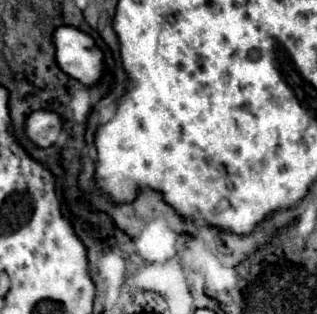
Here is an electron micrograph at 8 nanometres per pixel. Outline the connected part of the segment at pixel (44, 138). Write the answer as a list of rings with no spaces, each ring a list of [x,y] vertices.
[[[34,111],[26,121],[26,133],[38,147],[50,147],[64,131],[64,119],[56,111]]]

